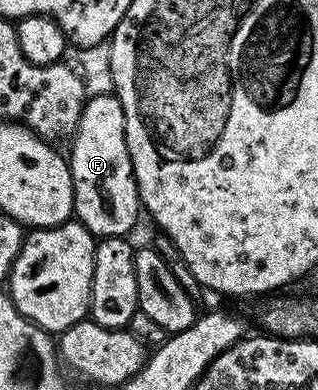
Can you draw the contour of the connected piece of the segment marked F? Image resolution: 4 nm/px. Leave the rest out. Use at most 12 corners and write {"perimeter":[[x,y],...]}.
{"perimeter":[[116,93],[94,94],[67,150],[73,213],[98,239],[142,213]]}

